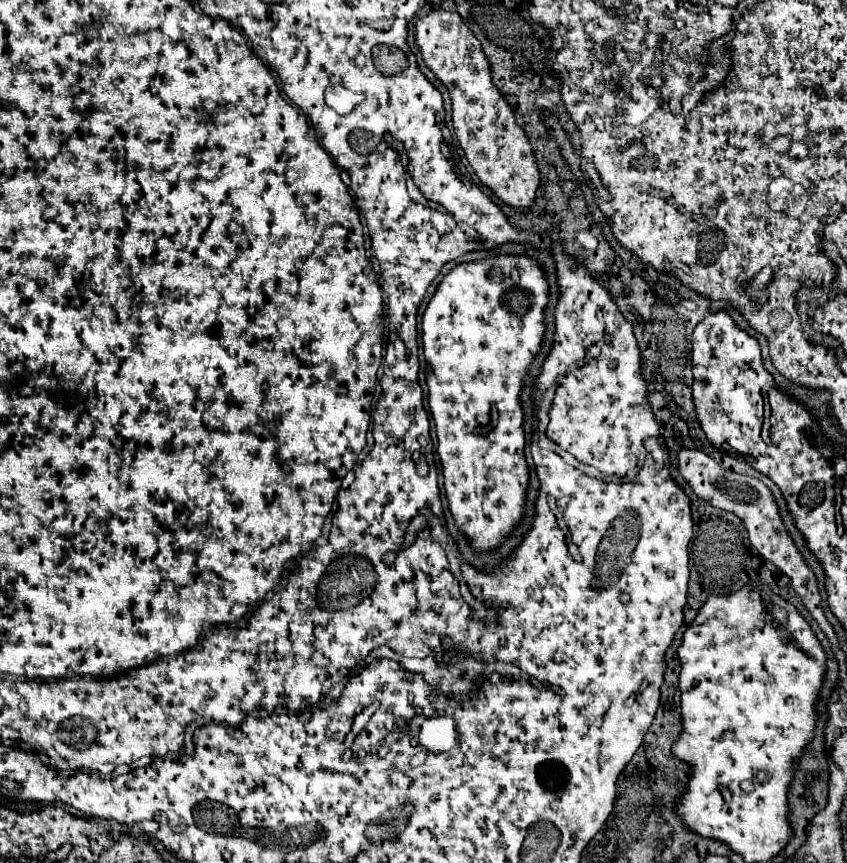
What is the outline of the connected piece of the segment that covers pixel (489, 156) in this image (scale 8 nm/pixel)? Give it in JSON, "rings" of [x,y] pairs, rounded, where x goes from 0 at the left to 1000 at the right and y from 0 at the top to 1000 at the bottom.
{"rings":[[[509,13],[506,17],[497,20],[490,27],[490,36],[492,36],[492,54],[499,61],[499,68],[504,73],[504,78],[516,87],[516,92],[521,92],[521,96],[528,101],[530,112],[535,117],[535,147],[540,152],[540,161],[549,175],[551,187],[556,189],[558,198],[566,203],[566,207],[596,235],[620,242],[629,235],[632,231],[632,221],[636,217],[636,198],[634,198],[634,187],[632,187],[632,175],[625,166],[622,154],[610,145],[608,138],[608,129],[606,124],[599,119],[596,110],[582,98],[582,89],[580,89],[580,73],[575,71],[570,54],[566,50],[566,45],[561,43],[561,38],[549,29],[549,22],[540,15],[530,15],[530,13]]]}

